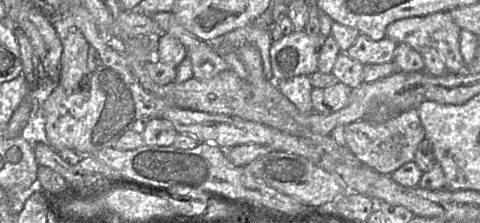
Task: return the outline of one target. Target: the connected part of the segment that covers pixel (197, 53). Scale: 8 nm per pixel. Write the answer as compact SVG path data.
M201 41L195 48L187 48L187 56L192 63L193 76L198 80L210 79L228 69L228 64L206 41Z

